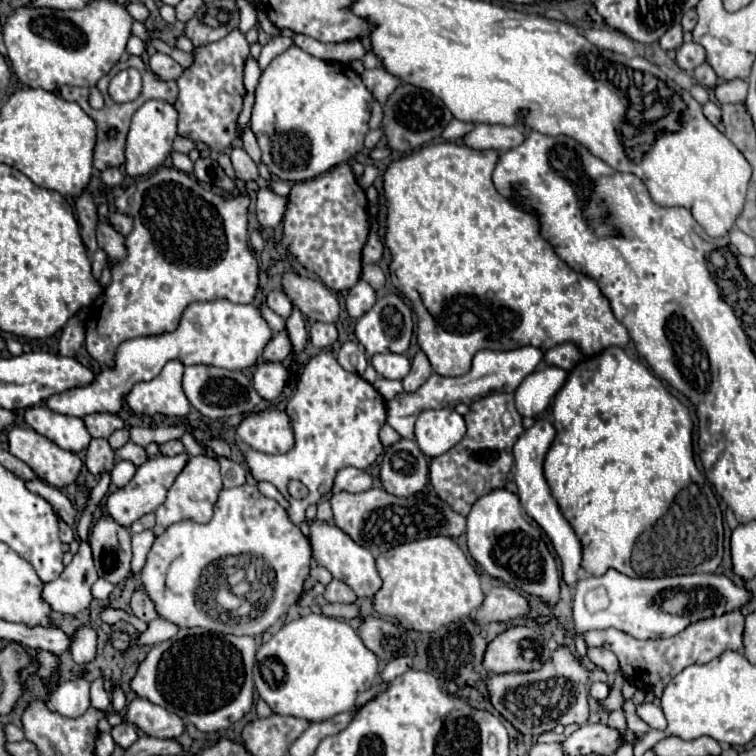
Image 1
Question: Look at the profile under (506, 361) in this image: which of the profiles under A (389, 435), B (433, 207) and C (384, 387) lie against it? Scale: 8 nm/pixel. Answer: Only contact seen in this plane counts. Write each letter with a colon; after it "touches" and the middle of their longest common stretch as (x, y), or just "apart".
A: touches (394, 429)
B: touches (487, 349)
C: touches (394, 397)

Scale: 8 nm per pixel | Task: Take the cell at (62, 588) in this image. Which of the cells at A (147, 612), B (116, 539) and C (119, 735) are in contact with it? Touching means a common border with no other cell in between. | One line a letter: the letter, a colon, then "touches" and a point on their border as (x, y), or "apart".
A: apart
B: touches (92, 559)
C: apart

